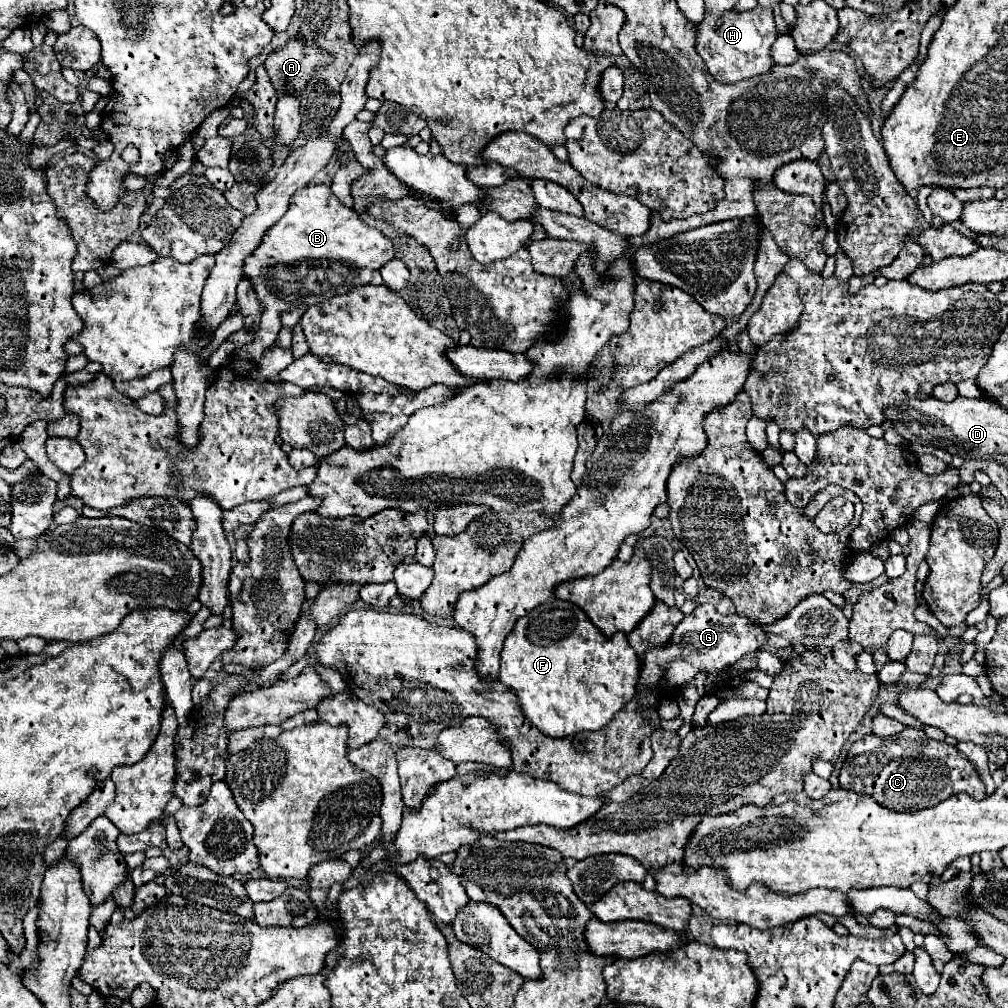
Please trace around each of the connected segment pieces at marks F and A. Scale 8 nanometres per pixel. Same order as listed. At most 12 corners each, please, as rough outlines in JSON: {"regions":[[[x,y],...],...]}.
{"regions":[[[570,601],[504,641],[498,681],[548,737],[598,731],[640,661]],[[290,39],[264,65],[276,93],[300,95],[334,63],[314,43]]]}

